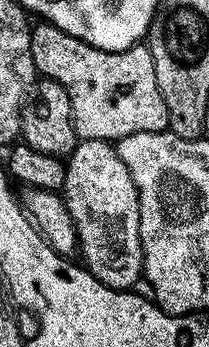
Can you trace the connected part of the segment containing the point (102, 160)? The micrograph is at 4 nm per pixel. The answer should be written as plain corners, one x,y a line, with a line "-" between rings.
80,140
79,143
77,143
76,148
73,149
71,152
71,155
67,157
66,160
66,167
64,170
64,186
62,189
62,195
64,197
64,204
68,208
70,212
70,218
74,218
74,226
76,227
76,238
78,241
78,252
79,255
82,257
84,255
84,260
82,259
83,267
87,268
89,272
91,272
92,276
94,278
98,278
103,282
103,284
107,288
115,288
117,290
132,290
135,289
137,286
136,283
141,283
142,280
142,273
144,271
144,255
142,254
142,242
140,241
140,203
138,202
138,194
136,193
136,187
134,186
134,182
130,178
130,170
126,170
126,166
122,162
122,158
118,158
118,154
116,153
115,147
109,141
107,140

